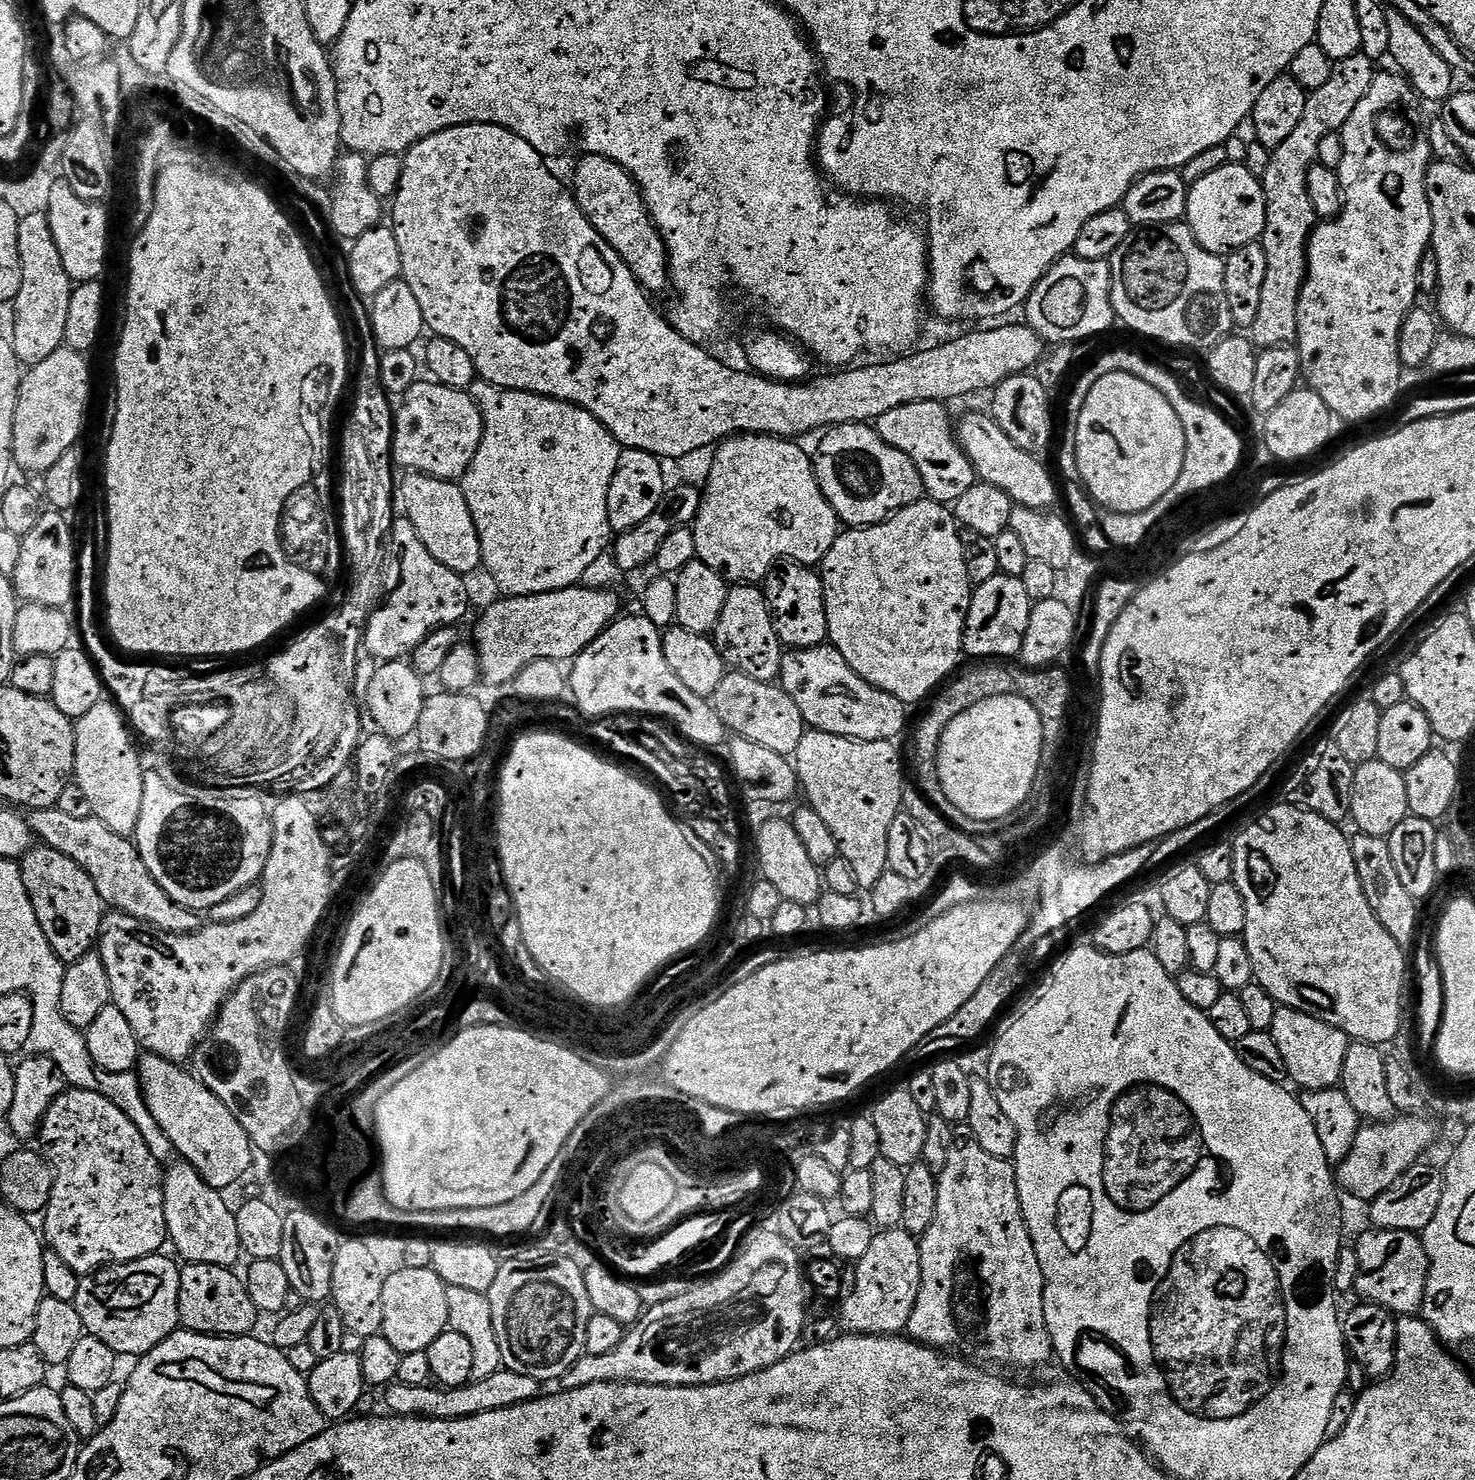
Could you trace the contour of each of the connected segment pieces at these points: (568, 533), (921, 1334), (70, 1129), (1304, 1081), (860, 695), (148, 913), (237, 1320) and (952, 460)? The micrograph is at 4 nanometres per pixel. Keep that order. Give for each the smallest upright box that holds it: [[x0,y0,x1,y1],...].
[[462,379,622,596],[907,1138,1054,1367],[38,1087,169,1278],[1271,1006,1350,1092],[778,643,904,741],[26,807,201,936],[178,1263,258,1336],[874,400,978,506]]

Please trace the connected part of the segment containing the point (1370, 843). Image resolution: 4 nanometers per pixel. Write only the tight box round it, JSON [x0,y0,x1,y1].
[1352,832,1420,949]

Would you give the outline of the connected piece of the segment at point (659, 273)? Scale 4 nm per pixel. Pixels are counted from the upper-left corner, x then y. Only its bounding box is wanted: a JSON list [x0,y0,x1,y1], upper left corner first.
[570,154,670,293]

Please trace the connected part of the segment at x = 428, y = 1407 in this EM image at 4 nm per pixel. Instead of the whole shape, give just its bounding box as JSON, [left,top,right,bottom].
[387,1367,542,1420]

